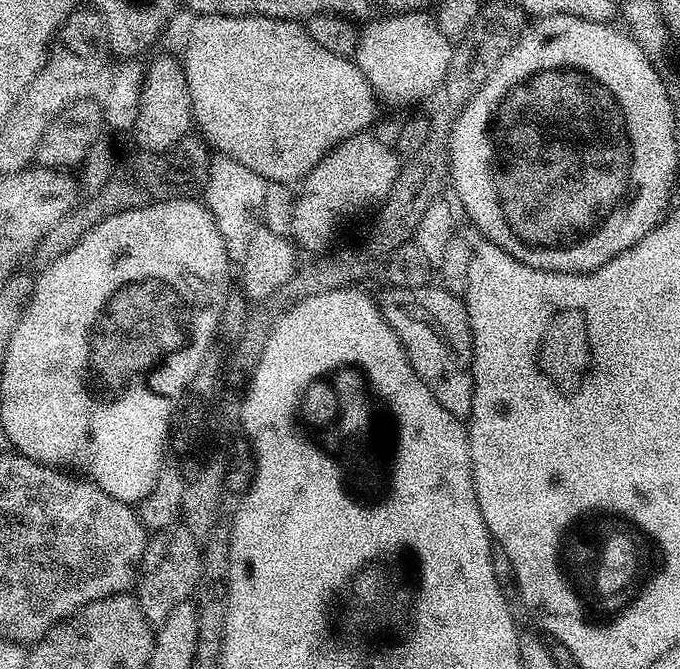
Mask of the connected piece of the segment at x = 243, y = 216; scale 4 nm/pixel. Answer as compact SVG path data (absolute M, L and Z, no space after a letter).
M219 154L211 157L208 165L208 181L202 189L202 203L216 219L218 234L226 246L229 261L241 262L249 246L249 239L256 228L261 227L268 184L250 166L242 166L233 156Z

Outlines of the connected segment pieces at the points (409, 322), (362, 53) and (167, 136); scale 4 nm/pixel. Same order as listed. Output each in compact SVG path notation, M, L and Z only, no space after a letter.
M440 286L404 287L408 288L392 288L378 296L380 312L407 350L418 378L430 386L430 394L434 394L454 418L467 421L472 414L474 386L472 331L465 301Z
M413 10L403 14L388 14L379 20L373 19L363 25L360 41L356 44L354 59L362 70L365 82L371 86L373 93L381 101L389 100L392 104L408 104L419 96L428 96L439 89L446 78L453 45L438 30L435 19L423 16L423 11Z
M160 56L152 65L147 65L144 74L144 86L140 91L140 105L136 107L136 123L134 133L141 149L146 152L166 152L175 149L180 141L189 135L188 127L193 127L192 99L186 82L184 65L172 56Z

